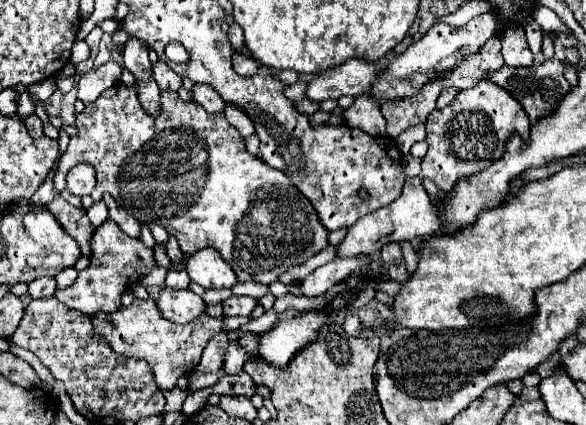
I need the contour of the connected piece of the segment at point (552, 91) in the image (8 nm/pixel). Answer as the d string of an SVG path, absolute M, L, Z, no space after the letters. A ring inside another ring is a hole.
M552 57L552 59L544 61L538 67L536 65L532 65L532 67L508 67L508 65L504 65L504 67L496 69L496 71L490 71L488 75L484 75L484 79L488 79L488 81L500 85L502 89L506 89L516 101L522 103L524 111L530 115L530 121L536 123L540 117L550 115L556 109L556 105L562 101L562 97L568 93L570 85L564 79L562 71L564 71L562 61L556 59L556 57ZM534 91L536 91L536 95L534 95ZM528 93L532 93L532 95L528 95Z

